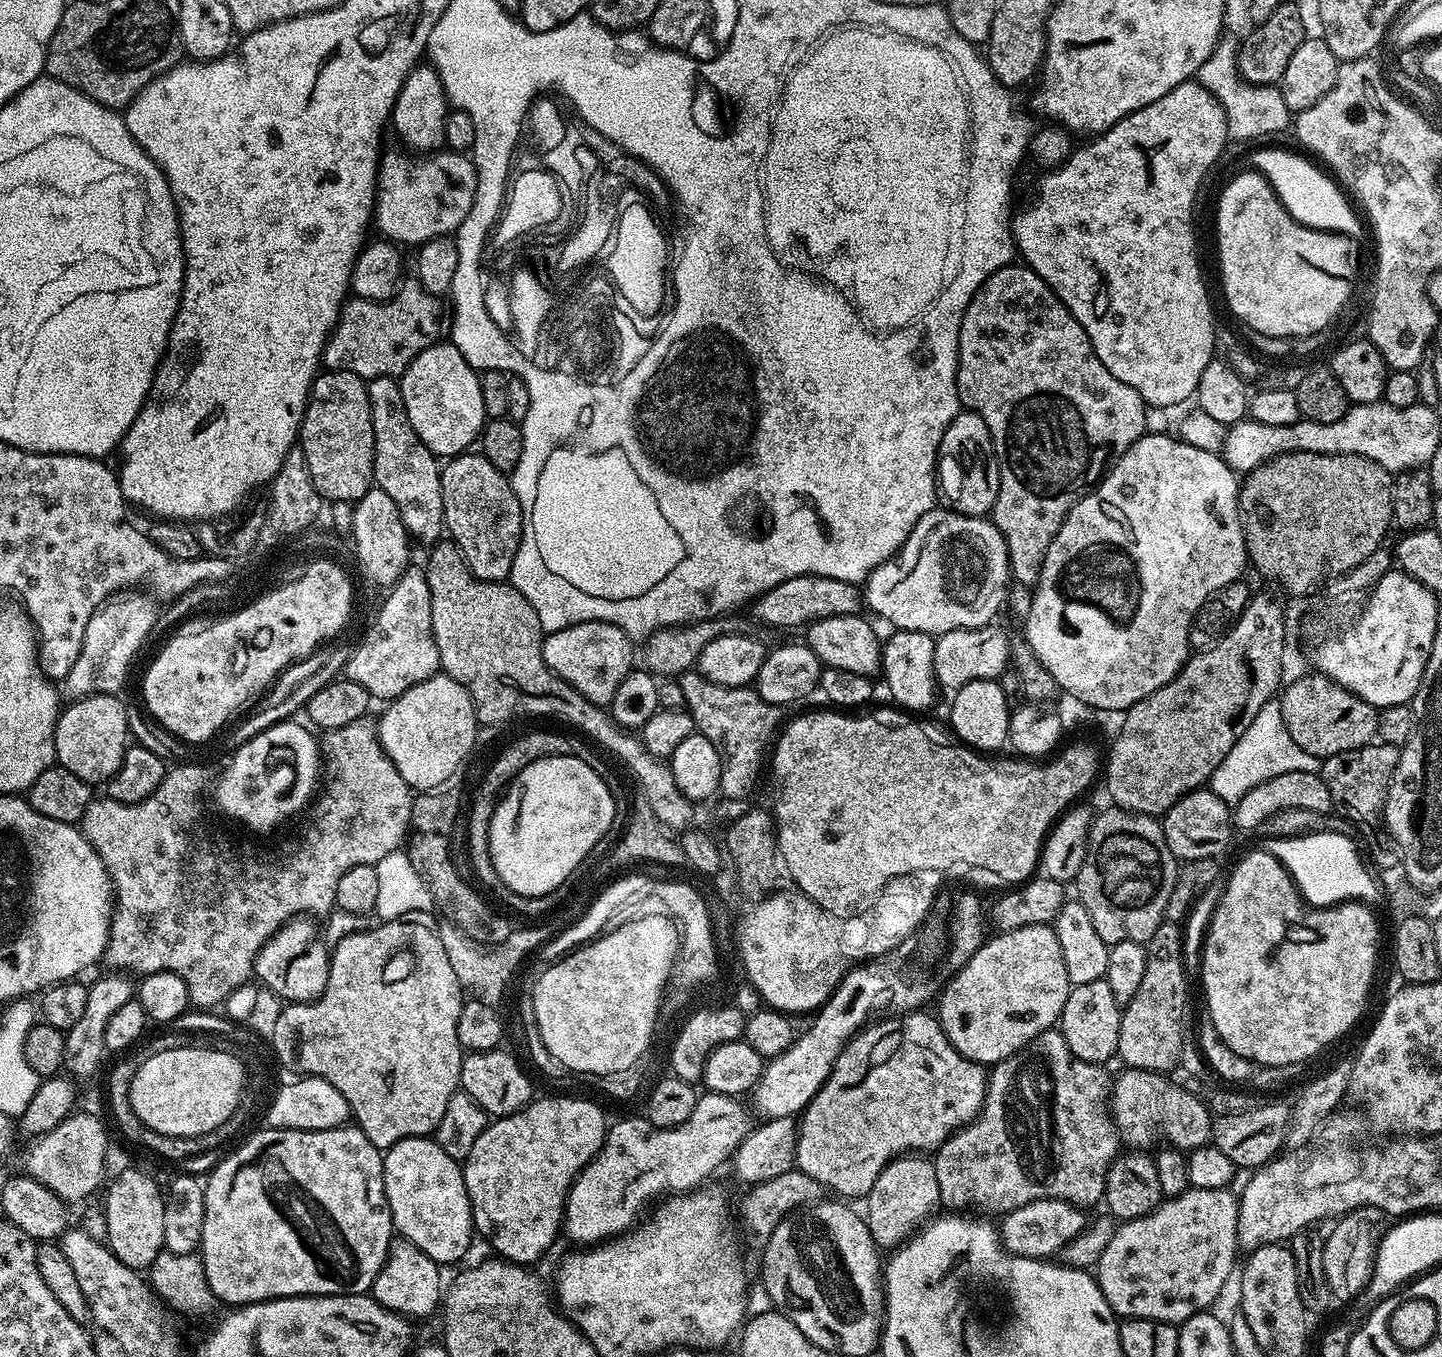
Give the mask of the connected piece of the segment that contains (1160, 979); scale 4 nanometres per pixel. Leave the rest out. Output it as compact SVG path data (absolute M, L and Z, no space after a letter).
M1165 922L1154 930L1154 934L1148 939L1146 945L1146 974L1142 974L1142 986L1138 986L1138 994L1130 998L1128 1004L1123 1005L1120 1014L1120 1033L1118 1034L1118 1056L1124 1059L1127 1067L1137 1068L1138 1070L1150 1070L1151 1072L1171 1073L1171 1068L1180 1060L1180 1055L1184 1052L1184 1007L1188 1004L1188 976L1184 973L1184 936L1180 933L1181 925L1176 922Z

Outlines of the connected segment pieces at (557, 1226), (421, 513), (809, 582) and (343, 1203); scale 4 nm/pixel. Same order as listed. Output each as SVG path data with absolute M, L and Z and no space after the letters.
M552 1096L549 1100L533 1099L526 1107L515 1112L513 1116L501 1116L493 1119L488 1127L478 1134L478 1142L474 1142L474 1150L462 1161L464 1170L464 1181L468 1197L472 1203L472 1223L475 1231L480 1232L488 1239L488 1244L493 1248L497 1257L511 1260L513 1264L523 1264L532 1266L532 1263L551 1246L556 1240L556 1235L561 1235L564 1223L564 1204L568 1201L568 1192L572 1188L572 1183L576 1181L576 1176L596 1157L598 1151L604 1144L606 1135L606 1123L604 1124L604 1112L596 1104L591 1104L588 1100L575 1100L572 1096Z
M379 376L367 381L367 386L374 426L372 479L375 487L394 498L394 506L398 506L398 514L409 537L439 541L445 531L440 489L441 461L424 445L422 438L418 438L414 426L410 426L410 414L406 414L406 402L402 402L399 379Z
M799 576L766 590L766 594L762 594L754 602L754 609L756 608L757 618L764 624L770 624L774 628L803 629L822 618L857 615L859 608L856 607L859 604L862 604L862 600L855 584L825 576Z
M345 1126L343 1128L327 1128L326 1130L318 1130L317 1132L303 1132L302 1130L294 1130L293 1128L269 1128L261 1127L261 1132L256 1132L241 1148L236 1148L212 1173L209 1174L208 1180L204 1184L205 1194L205 1218L202 1222L201 1238L198 1247L198 1255L201 1262L204 1263L204 1273L206 1274L206 1282L210 1286L213 1297L217 1301L225 1300L226 1303L232 1304L228 1306L243 1306L245 1304L261 1304L263 1300L281 1300L284 1296L362 1296L371 1289L374 1278L378 1274L380 1267L384 1265L384 1259L388 1253L390 1242L394 1239L394 1229L392 1226L392 1215L388 1209L386 1202L386 1194L384 1193L384 1157L381 1149L373 1146L370 1138L366 1138L366 1134L362 1129L355 1126Z

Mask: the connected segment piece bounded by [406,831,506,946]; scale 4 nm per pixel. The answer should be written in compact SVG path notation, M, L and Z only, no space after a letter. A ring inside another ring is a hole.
M415 832L411 833L407 841L406 851L414 870L418 870L418 878L422 878L426 890L430 892L433 909L437 913L440 911L447 923L452 924L458 931L478 944L491 946L502 943L506 935L506 928L500 925L499 918L492 913L493 905L479 891L476 891L477 893L464 892L468 888L467 882L460 877L460 872L454 865L447 864L447 842L432 832L426 833L425 836L420 832Z

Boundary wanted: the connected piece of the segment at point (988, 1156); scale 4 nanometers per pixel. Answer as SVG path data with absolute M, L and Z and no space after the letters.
M1048 1029L1042 1033L1037 1039L1034 1039L1023 1048L1020 1052L1016 1052L1010 1058L991 1065L988 1072L988 1093L984 1099L984 1108L976 1119L971 1120L964 1128L950 1137L950 1139L941 1144L934 1153L934 1163L936 1165L936 1173L938 1174L938 1190L940 1191L940 1204L948 1207L948 1210L964 1210L960 1208L977 1208L980 1212L998 1212L1005 1214L1012 1212L1015 1208L1026 1206L1027 1203L1040 1201L1042 1199L1054 1199L1066 1201L1075 1207L1087 1208L1096 1202L1097 1204L1104 1197L1105 1178L1108 1173L1109 1166L1119 1153L1120 1140L1111 1120L1102 1112L1102 1100L1107 1097L1109 1077L1106 1078L1106 1071L1097 1064L1084 1063L1077 1059L1076 1056L1070 1054L1069 1047L1065 1044L1065 1038L1057 1029Z

